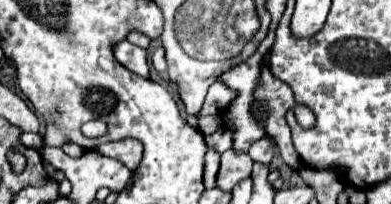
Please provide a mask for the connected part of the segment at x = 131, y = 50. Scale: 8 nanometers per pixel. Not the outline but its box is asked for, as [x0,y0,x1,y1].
[113,40,149,78]

